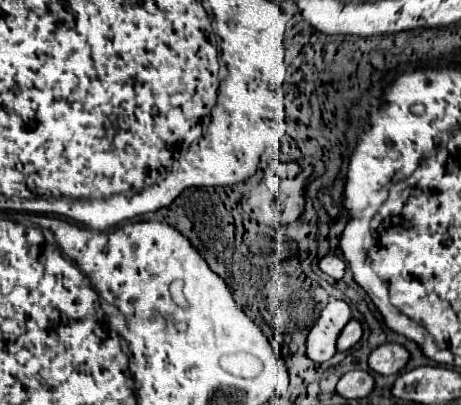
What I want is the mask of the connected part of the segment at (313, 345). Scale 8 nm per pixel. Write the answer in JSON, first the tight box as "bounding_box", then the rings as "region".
{"bounding_box":[306,299,350,363],"region":[[[330,299],[320,311],[316,323],[306,335],[306,355],[316,363],[324,363],[336,353],[336,339],[350,319],[350,307],[344,301]]]}

